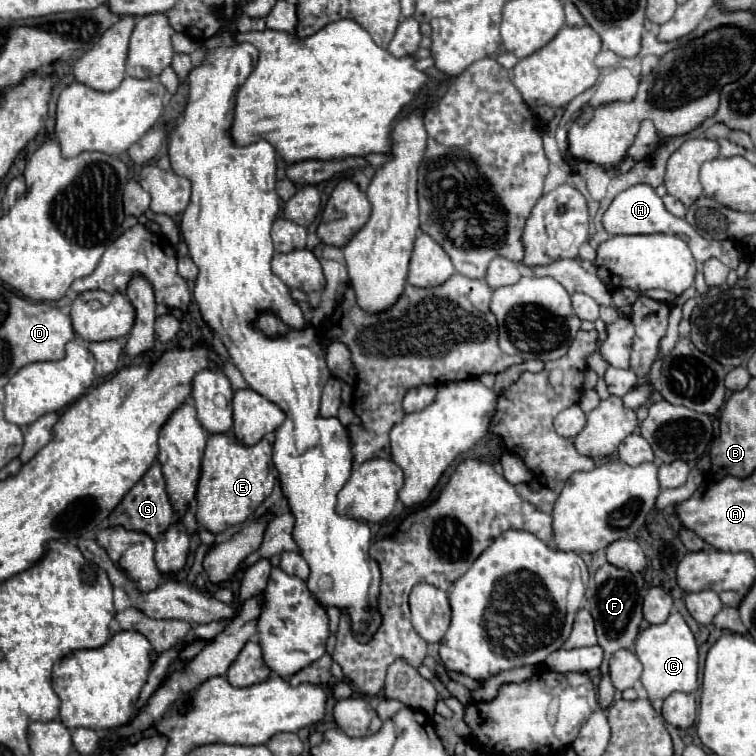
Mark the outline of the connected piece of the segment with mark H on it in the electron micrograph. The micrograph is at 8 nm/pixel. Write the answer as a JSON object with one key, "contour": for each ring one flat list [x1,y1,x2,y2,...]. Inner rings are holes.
{"contour":[[633,185,629,189,625,189,623,193,619,193,613,199,613,203,609,205,607,213,603,215,603,221,605,221,603,227,609,235,653,235,653,233,677,235,683,241,687,241,697,263,703,263,711,257,721,257,721,259,725,259,725,265,731,269,735,269,739,265,739,243,735,243,735,241,719,243,719,241,703,239,685,219,679,219,665,209,661,197,655,193,655,189,651,185]]}

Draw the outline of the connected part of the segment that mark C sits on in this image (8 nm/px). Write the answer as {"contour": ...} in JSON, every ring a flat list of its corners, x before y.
{"contour":[[675,611,669,615,669,619,661,625,649,625,637,636,631,649,639,661,643,663,643,675,641,683,649,695,651,701,655,699,665,699,675,691,691,693,697,689,697,645,691,629,683,621,683,617]]}

